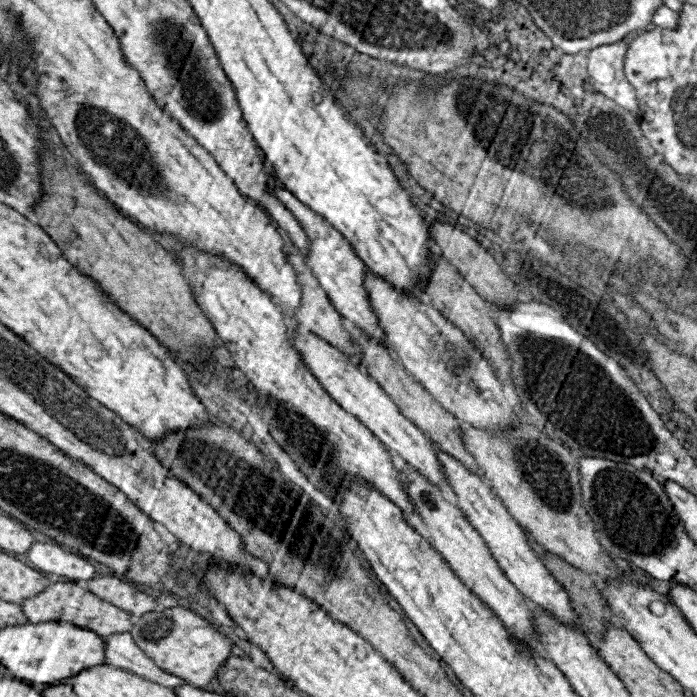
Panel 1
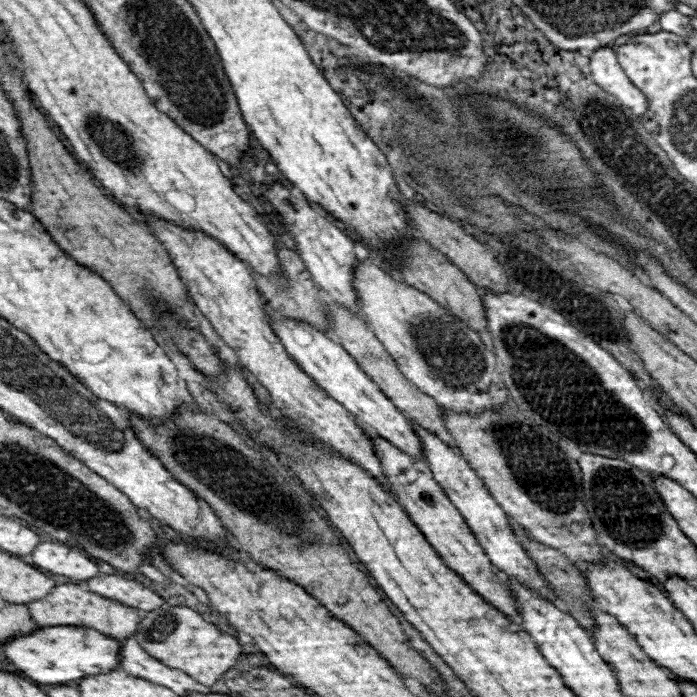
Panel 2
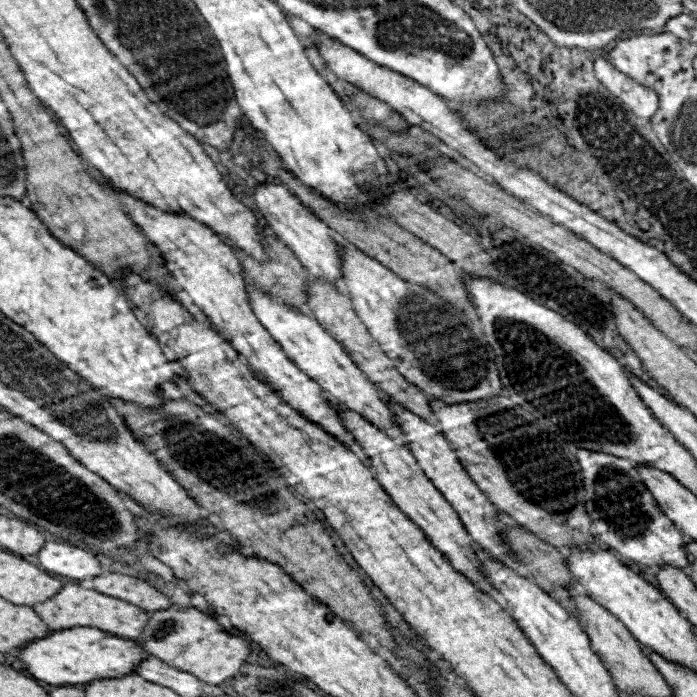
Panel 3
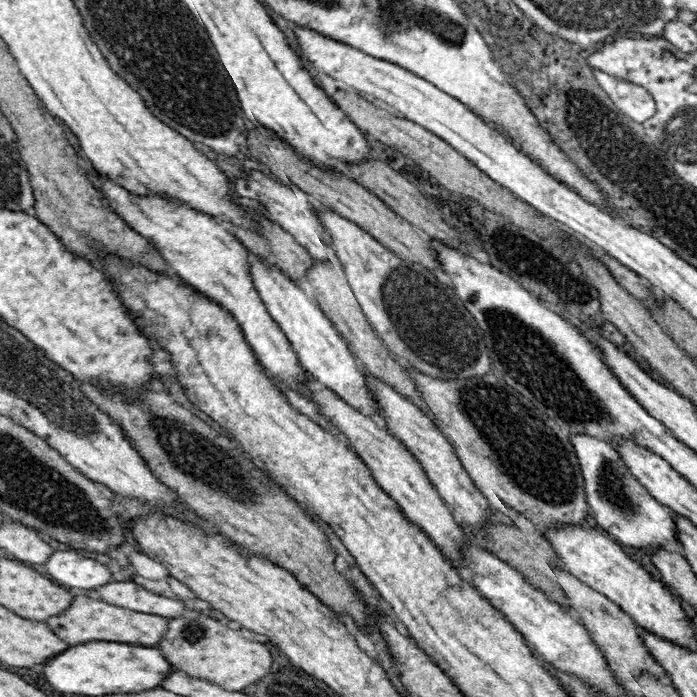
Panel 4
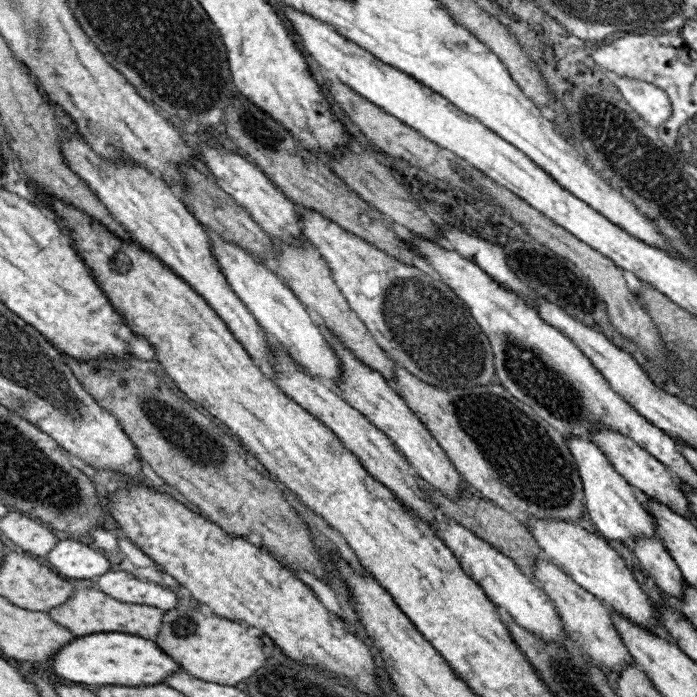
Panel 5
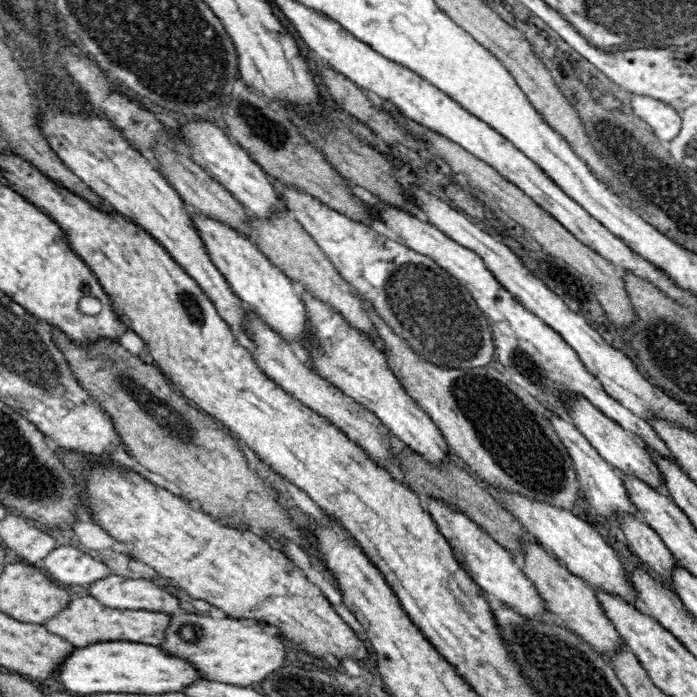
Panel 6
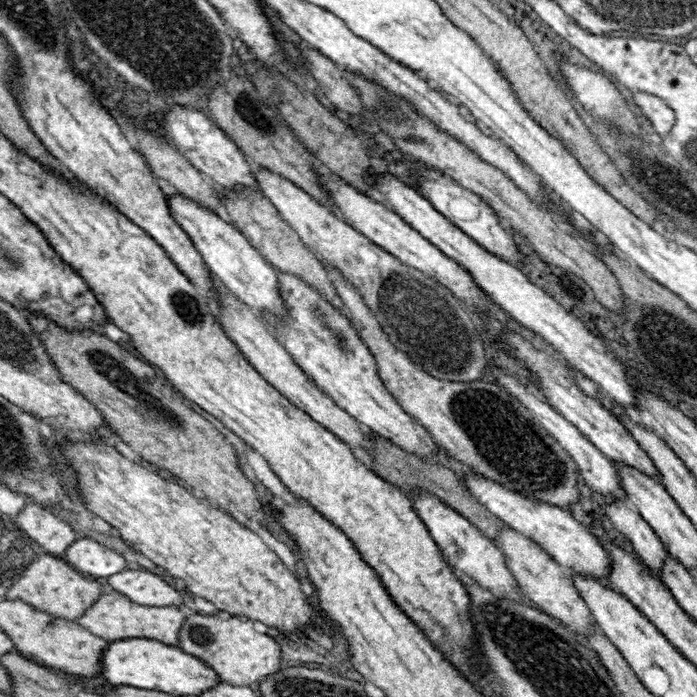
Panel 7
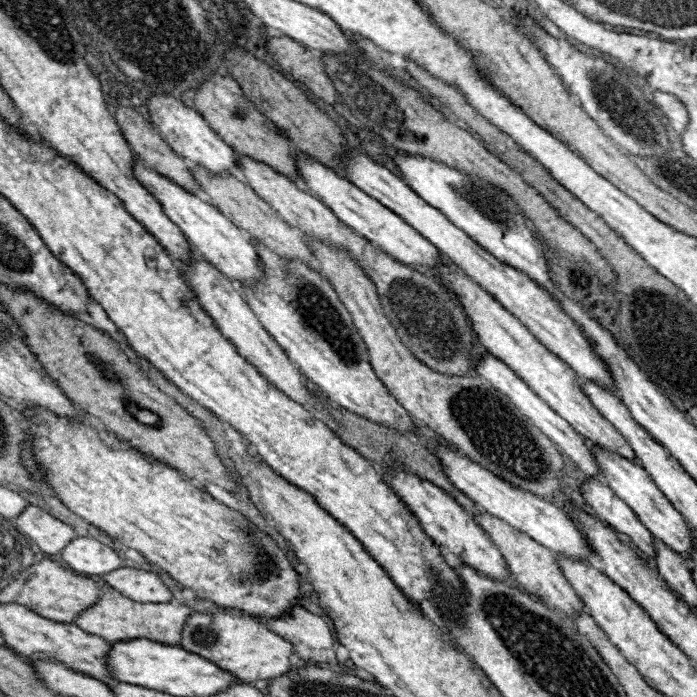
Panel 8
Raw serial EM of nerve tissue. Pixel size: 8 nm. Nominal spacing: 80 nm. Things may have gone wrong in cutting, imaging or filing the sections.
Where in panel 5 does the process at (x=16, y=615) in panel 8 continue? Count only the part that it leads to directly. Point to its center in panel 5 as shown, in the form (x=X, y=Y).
(x=23, y=636)

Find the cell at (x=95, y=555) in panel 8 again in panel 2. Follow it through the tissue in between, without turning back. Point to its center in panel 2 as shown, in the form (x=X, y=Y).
(x=57, y=559)

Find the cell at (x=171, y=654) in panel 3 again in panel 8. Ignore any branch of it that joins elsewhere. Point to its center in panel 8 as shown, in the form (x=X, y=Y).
(x=240, y=645)

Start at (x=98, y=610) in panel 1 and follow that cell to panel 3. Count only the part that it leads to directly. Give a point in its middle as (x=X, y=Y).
(x=73, y=608)

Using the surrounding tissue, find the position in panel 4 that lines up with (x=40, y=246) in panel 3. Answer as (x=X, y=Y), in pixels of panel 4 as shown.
(x=49, y=265)

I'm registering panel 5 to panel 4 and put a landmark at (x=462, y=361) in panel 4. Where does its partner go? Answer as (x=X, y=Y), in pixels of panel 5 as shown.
(x=469, y=377)

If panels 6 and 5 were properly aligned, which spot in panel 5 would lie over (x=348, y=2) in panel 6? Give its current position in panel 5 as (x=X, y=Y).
(x=341, y=3)

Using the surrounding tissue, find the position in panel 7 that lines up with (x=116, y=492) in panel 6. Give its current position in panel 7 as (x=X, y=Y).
(x=125, y=488)

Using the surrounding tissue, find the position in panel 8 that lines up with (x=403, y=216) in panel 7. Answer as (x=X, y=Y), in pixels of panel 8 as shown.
(x=405, y=216)

